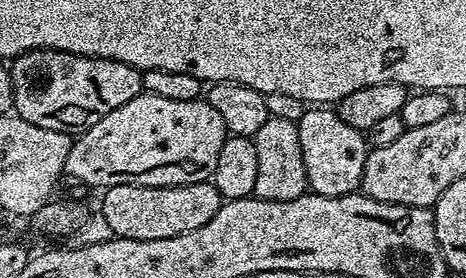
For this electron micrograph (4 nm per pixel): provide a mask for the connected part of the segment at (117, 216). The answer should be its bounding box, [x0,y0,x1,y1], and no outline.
[98,180,222,239]

